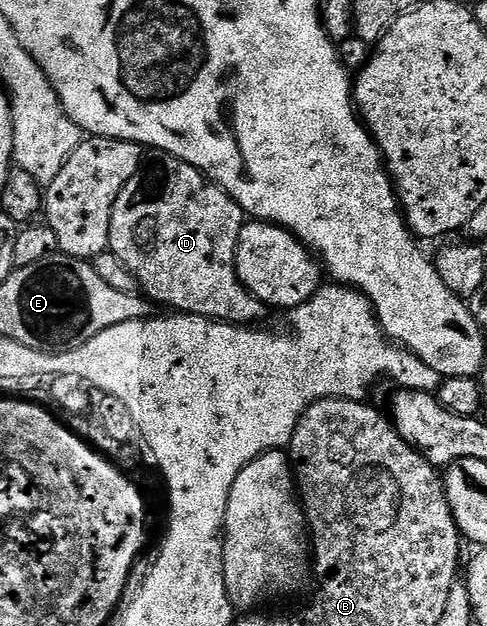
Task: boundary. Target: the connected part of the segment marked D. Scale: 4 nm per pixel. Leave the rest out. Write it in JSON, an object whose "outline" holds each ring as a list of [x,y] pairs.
{"outline":[[[168,153],[148,174],[143,174],[144,182],[140,186],[136,186],[135,180],[128,181],[126,187],[118,195],[116,206],[112,212],[112,243],[110,246],[111,252],[115,253],[120,261],[132,275],[136,278],[141,286],[145,285],[147,296],[149,298],[161,301],[164,305],[169,305],[169,310],[179,311],[180,313],[191,313],[197,317],[210,317],[218,321],[230,321],[233,323],[256,323],[260,316],[266,310],[265,302],[258,300],[244,286],[240,279],[240,274],[236,272],[236,252],[240,246],[240,236],[246,224],[246,210],[239,200],[231,192],[228,193],[224,189],[219,189],[212,181],[207,181],[204,178],[204,173],[196,165],[191,165],[188,161],[183,161],[180,157],[175,157],[174,154]]]}

